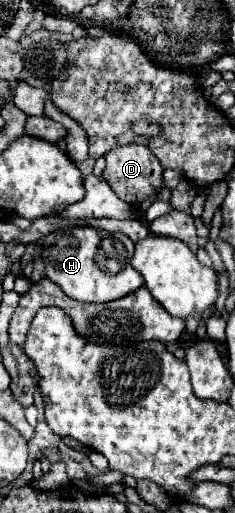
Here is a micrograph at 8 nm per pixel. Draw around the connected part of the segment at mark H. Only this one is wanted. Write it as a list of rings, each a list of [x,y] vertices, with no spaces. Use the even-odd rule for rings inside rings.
[[[73,226],[59,228],[43,240],[43,264],[45,276],[61,286],[61,290],[79,302],[111,302],[127,296],[143,286],[143,276],[131,266],[135,244],[121,232],[107,232],[99,228]],[[101,250],[101,264],[99,264]]]

